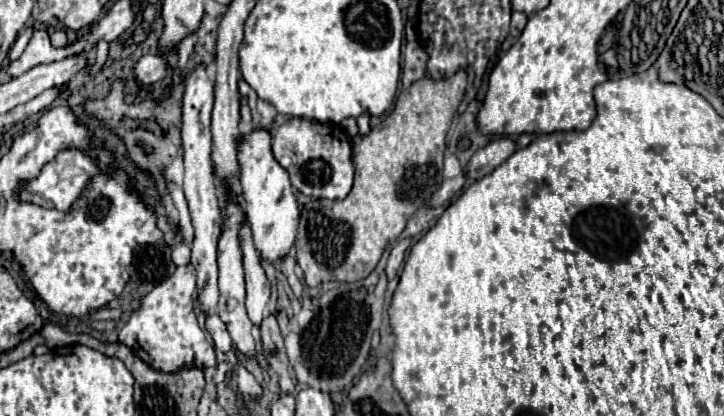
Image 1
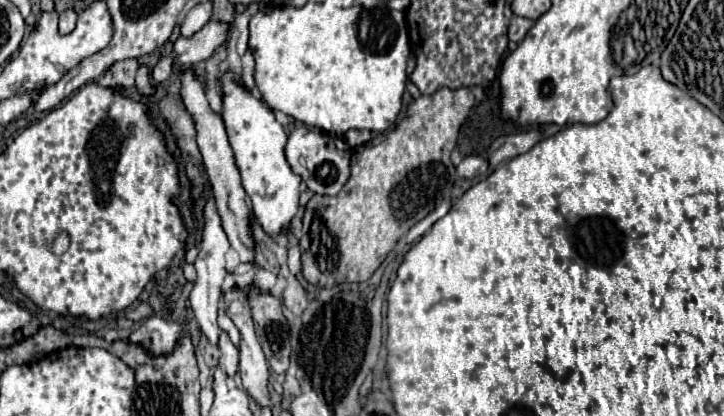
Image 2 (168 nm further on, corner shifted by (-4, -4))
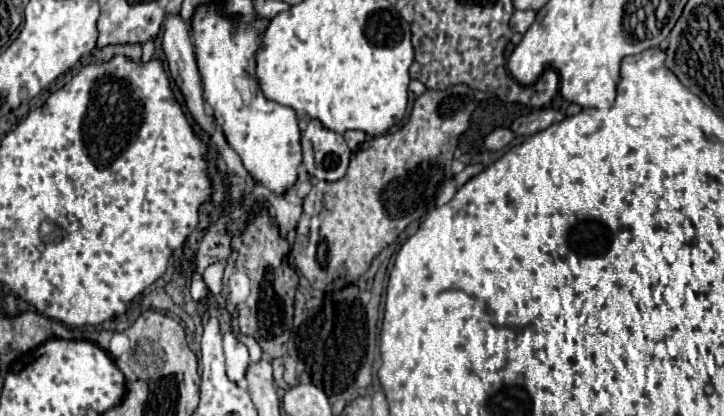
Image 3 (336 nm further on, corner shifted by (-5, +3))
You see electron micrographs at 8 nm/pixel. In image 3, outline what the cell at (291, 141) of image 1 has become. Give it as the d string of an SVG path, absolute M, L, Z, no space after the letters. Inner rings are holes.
M310 120L302 132L300 144L304 166L312 178L336 182L346 174L350 148L342 134L324 128L318 120Z

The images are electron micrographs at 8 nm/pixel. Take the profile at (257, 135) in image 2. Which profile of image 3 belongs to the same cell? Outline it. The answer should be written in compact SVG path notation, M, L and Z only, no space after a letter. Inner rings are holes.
M210 2L196 10L192 18L192 40L202 74L204 98L212 106L216 124L224 130L230 148L242 158L244 168L258 184L274 196L288 194L296 184L298 166L302 164L300 128L296 112L264 98L256 78L250 74L254 66L254 44L238 20L220 12L220 2Z

